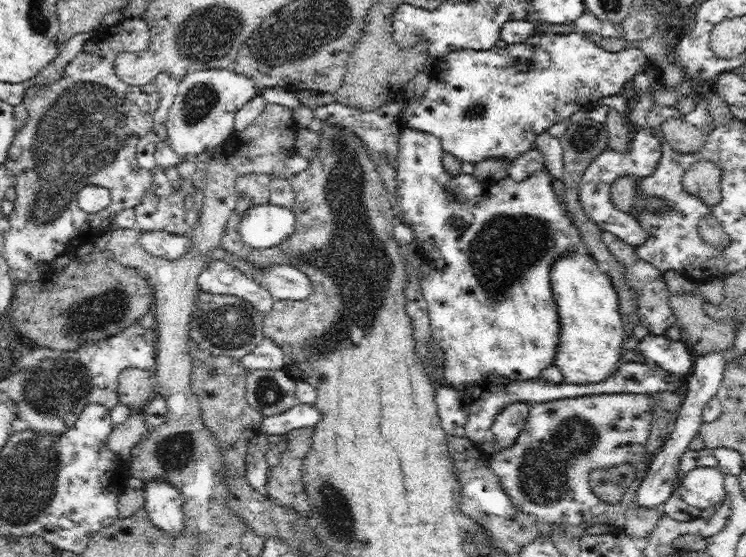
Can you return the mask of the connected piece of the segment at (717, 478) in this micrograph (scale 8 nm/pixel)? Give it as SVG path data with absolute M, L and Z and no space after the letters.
M698 467L681 477L681 499L701 509L726 502L724 474L714 467Z

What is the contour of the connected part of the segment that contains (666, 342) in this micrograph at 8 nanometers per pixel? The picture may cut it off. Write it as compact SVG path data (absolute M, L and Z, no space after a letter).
M649 333L637 345L637 349L645 358L647 362L652 362L671 374L682 374L688 376L693 370L695 354L688 348L683 340L674 341L669 339L666 334L654 335Z

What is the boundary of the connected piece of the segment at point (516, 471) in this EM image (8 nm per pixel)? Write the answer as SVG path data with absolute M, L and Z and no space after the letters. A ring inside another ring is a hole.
M620 393L620 394L596 394L596 395L586 395L577 396L576 398L562 398L560 400L550 400L550 402L534 402L530 404L530 410L528 413L528 418L524 427L524 430L520 431L516 443L508 449L502 449L495 454L492 454L489 458L491 469L496 473L496 476L500 479L502 488L504 492L508 494L514 506L521 510L535 516L537 518L535 527L540 535L552 535L552 525L553 524L564 524L566 528L566 534L578 538L578 532L580 528L590 528L590 526L598 526L598 524L608 524L608 526L616 526L616 528L623 528L626 522L626 510L628 510L629 505L634 503L636 493L638 492L639 486L642 484L643 478L647 473L648 468L646 468L646 463L644 463L644 458L646 458L646 443L648 442L648 436L650 436L650 429L653 417L654 399L650 394L634 394L634 393ZM624 462L629 462L635 470L635 479L632 484L628 486L628 490L624 493L622 500L618 504L608 504L607 502L601 500L590 500L590 483L588 483L588 478L590 472L594 468L610 468L610 466L618 466L624 464Z

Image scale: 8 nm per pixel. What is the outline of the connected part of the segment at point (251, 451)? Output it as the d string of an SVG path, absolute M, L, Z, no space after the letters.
M260 434L256 438L251 438L248 444L248 468L246 468L246 477L248 482L258 493L267 494L267 474L268 462L266 461L266 452L269 450L268 436Z

